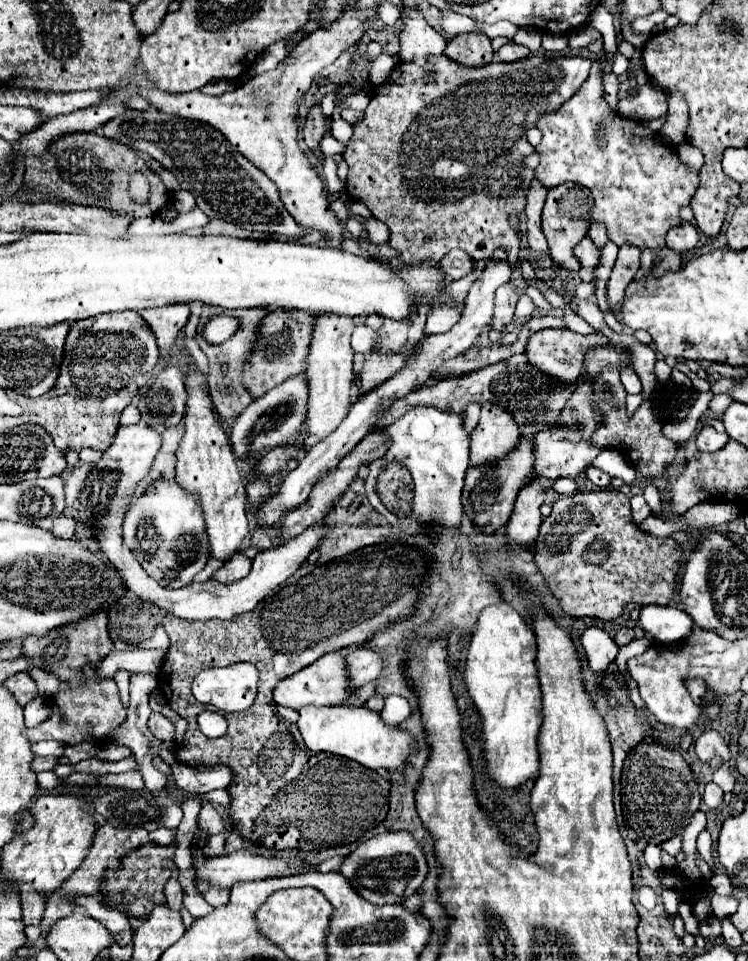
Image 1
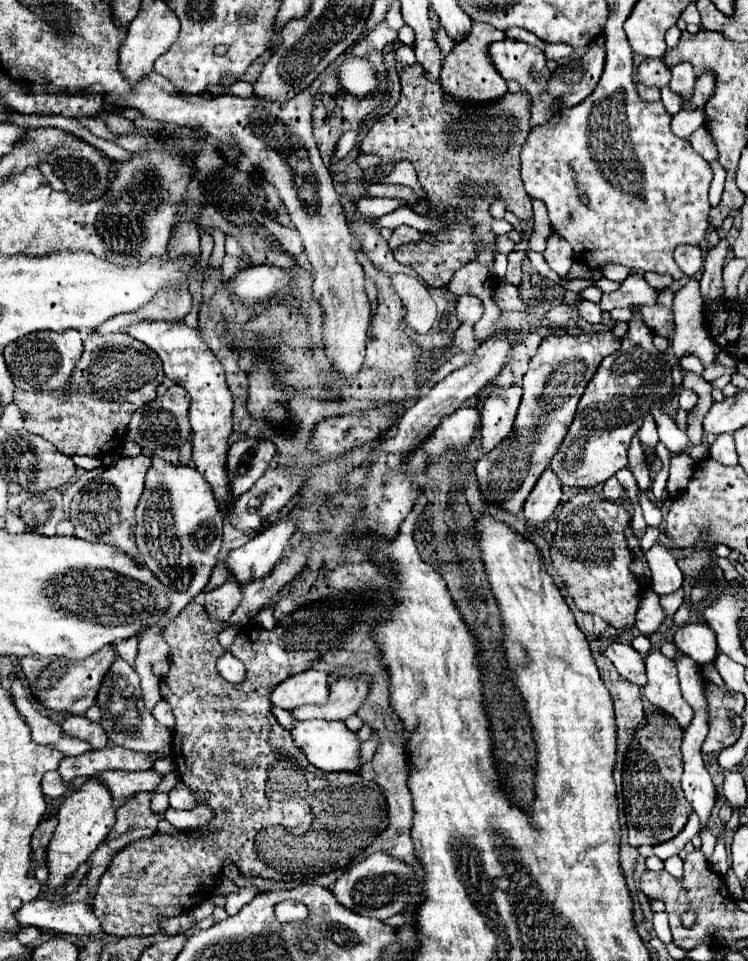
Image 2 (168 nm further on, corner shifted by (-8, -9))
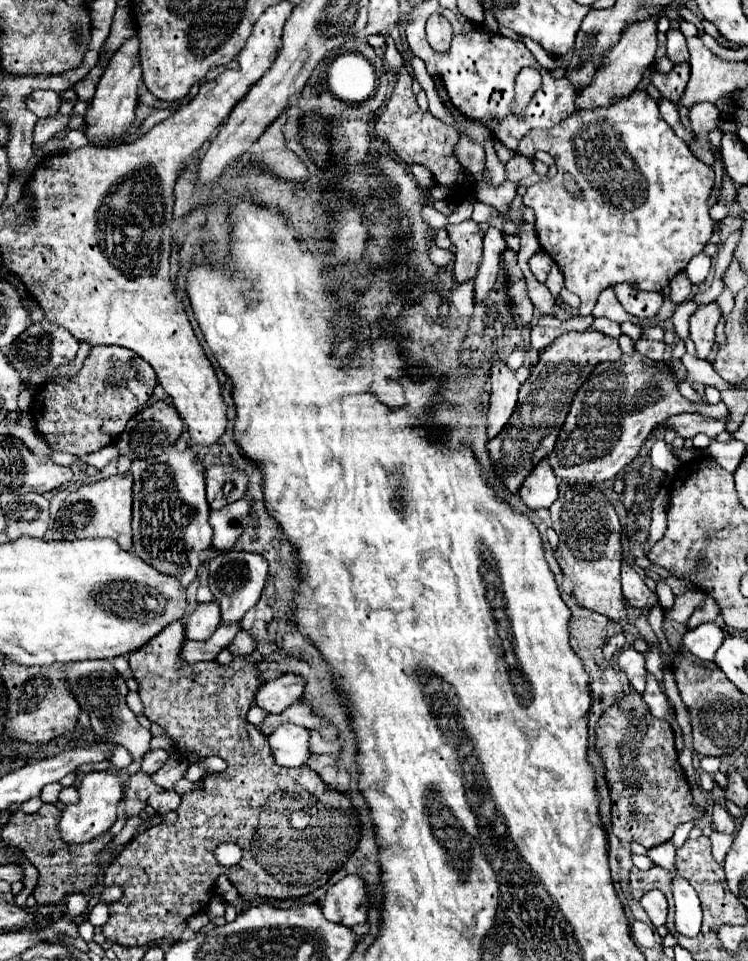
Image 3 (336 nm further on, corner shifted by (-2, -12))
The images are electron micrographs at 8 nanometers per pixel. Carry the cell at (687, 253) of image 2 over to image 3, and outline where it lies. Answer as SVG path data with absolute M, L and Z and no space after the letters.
M678 273L670 281L670 295L668 297L672 299L672 303L682 303L682 301L686 301L690 297L690 293L692 293L690 279L686 277L686 273Z

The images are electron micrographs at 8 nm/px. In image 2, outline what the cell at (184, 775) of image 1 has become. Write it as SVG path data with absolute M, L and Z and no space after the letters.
M178 782L170 792L170 806L176 810L192 810L194 806L198 806L198 798L192 790L188 790L188 786L184 786L182 782Z

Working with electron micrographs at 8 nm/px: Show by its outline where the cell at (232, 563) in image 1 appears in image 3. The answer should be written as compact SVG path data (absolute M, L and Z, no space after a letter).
M216 601L200 603L190 617L184 619L186 623L186 639L192 641L206 641L220 625L220 607Z

